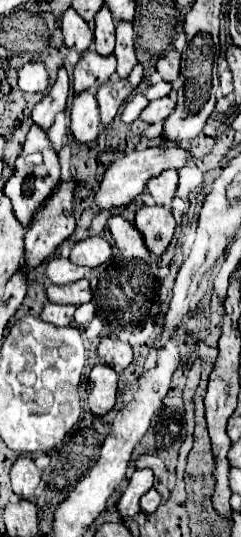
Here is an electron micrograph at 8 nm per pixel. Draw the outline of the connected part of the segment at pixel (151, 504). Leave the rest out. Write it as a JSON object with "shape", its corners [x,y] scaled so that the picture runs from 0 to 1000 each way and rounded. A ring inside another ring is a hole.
{"shape":[[[622,909],[622,912],[589,924],[581,942],[589,942],[589,953],[598,953],[598,957],[631,957],[631,953],[664,942],[664,920],[656,920],[639,909]]]}

